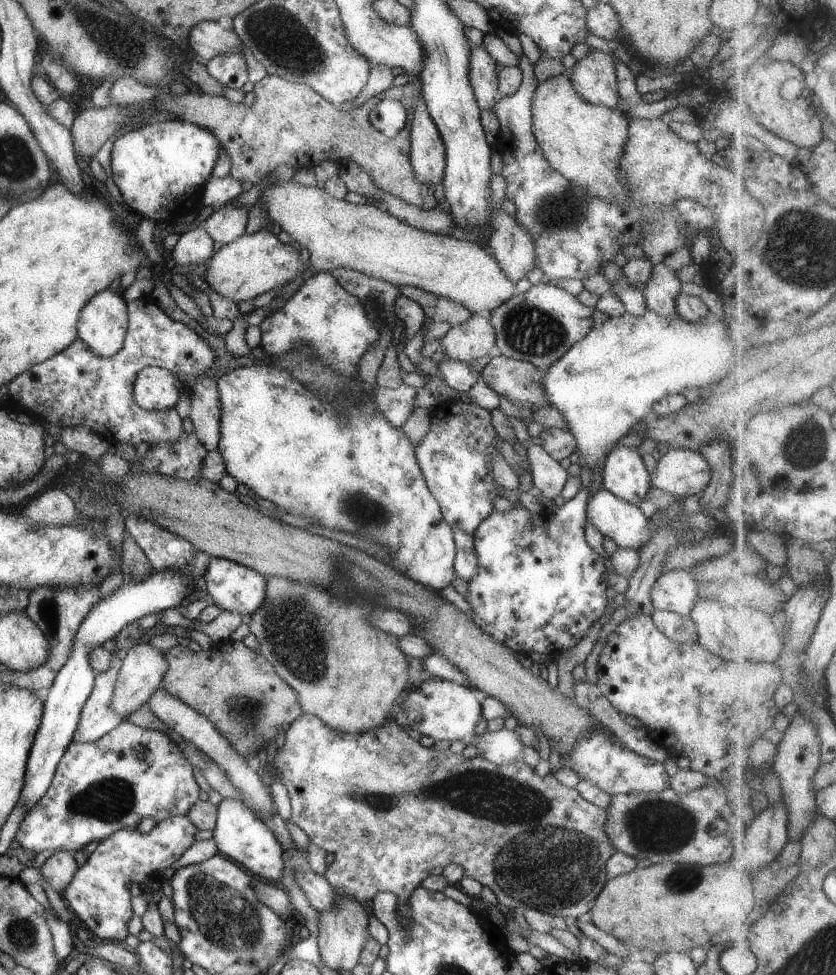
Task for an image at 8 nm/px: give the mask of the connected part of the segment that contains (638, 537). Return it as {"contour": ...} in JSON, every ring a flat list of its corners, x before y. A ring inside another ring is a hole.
{"contour":[[600,488,594,496,587,500,586,509,587,522,594,528,598,528,603,536,609,536,616,542,618,547,638,550,651,537,652,531,648,530,649,518,634,506,604,488]]}

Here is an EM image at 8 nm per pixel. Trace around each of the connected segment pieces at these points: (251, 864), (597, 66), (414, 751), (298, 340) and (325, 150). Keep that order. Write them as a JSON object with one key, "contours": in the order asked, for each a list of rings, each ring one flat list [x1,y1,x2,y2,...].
{"contours":[[[224,799,217,807,217,822,212,839,220,854,230,856,232,862,246,868,254,878,281,882,284,870,283,849,272,832,271,825,264,823,244,802]],[[592,49,569,70,569,79,580,96,595,105,616,109,619,102,614,56]],[[302,714,295,722,292,722,285,731,285,743,278,748,274,758,267,762,267,769,275,767,280,774,281,782,288,790,292,804,291,822,302,829,308,835,312,844,324,849,326,853,333,854,334,862,326,868,324,878,337,893,345,892,344,896,356,900,358,904,374,899,380,892,390,892,398,898,397,913,399,922,404,928,411,925,411,911,407,906,412,892,429,876,430,871,436,867,446,867,450,864,458,864,468,878,472,878,488,886,496,895,497,904,514,908,522,912,526,908,540,910,567,918,577,919,591,909,593,900,600,894,604,884,610,878,606,874,606,861,617,850,608,842,608,836,604,832,606,824,606,809,602,809,593,803,586,801,575,788,566,788,554,775,550,773,540,776,522,760,512,764,496,765,482,758,466,758,464,754,452,754,450,750,435,750,434,747,425,748,420,742,410,738,409,729,399,720,399,715,391,715,388,724,374,730,368,730,364,734,346,734,336,732,334,728,328,728,320,718,312,714]],[[330,272,328,273,316,273,312,275,310,278,307,278,301,285,300,288,295,288,292,291,292,294,285,300,276,310,274,310,270,315,268,315,260,324,261,330,261,346,267,352,267,354,278,356,282,355,285,352,291,351,292,349,302,348,304,346,312,346,312,348,316,348,318,350,318,354,332,366,332,368,336,368,338,372,342,372,342,374,347,377,352,377,354,380,360,378,354,378,354,376,358,375,358,363,362,358,365,352,371,350,378,344,378,340,380,338,380,332,376,329,376,323,369,320,366,311,364,310,363,304,351,294,348,294,342,285,334,278,334,275]],[[266,75,262,80,249,87,255,93,255,101,251,106,229,102,224,96,212,96,203,92,172,95,168,90,160,90,160,94,152,101,157,99,155,112,162,111,167,118,180,119,213,132,230,154,231,169,229,174,240,182,248,180,253,185,257,184,261,178,267,178,277,166,282,164,300,170,304,167,312,168,325,160,336,161,340,167,348,161,354,161,370,175,372,182,380,189,380,192,387,192,401,198,404,202,426,210,438,206,439,203,434,197,434,192,427,186,419,186,411,165,410,127,412,116,409,116,408,124,400,130,398,137,392,140,374,128,368,118,372,108,378,104,378,99,387,98,400,101,405,105,414,104,421,94,421,78,420,83,409,82,397,87,392,86,379,95,369,98,360,107,349,111,343,111,339,106,327,101,310,85,288,82,276,75]]]}

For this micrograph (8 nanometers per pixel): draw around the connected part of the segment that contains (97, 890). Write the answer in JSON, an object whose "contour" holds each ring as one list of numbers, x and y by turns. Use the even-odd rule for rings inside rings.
{"contour":[[186,815,164,818,148,834,140,832,138,827,118,830,112,836,108,836,108,839,102,840,96,850,88,856,86,863,76,870,70,884,64,888,64,891,60,892,61,898,69,911,74,914,76,922,86,927,98,940,101,938,102,940,112,940,114,944,122,942,130,934,128,921,134,916,130,894,132,882,141,886,146,880,157,878,156,875,160,870,173,867,176,860,179,860,194,842,197,842,194,836,198,831]]}

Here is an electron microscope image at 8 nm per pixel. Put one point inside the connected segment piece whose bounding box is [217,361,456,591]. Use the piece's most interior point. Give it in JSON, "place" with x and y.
{"place":[363,477]}

